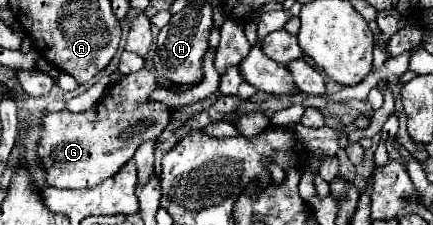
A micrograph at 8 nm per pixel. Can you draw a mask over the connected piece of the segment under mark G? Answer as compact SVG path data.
M140 69L110 85L100 101L84 113L48 113L38 141L38 165L46 173L46 183L58 189L94 187L118 173L142 141L158 139L160 133L166 131L174 111L158 101L150 101L154 89L158 89L156 77Z

